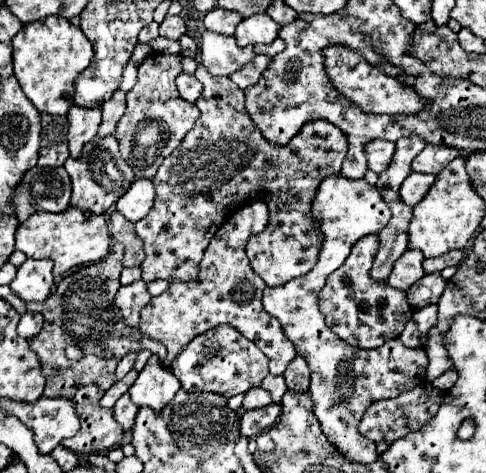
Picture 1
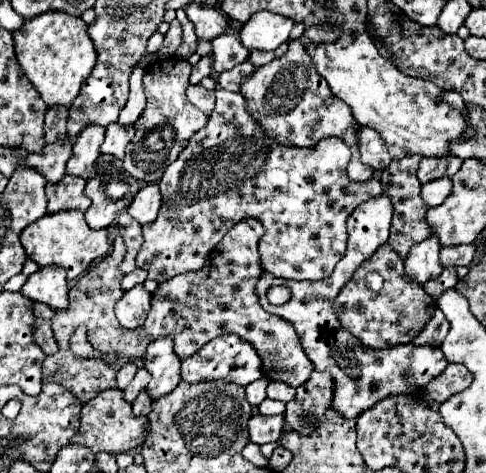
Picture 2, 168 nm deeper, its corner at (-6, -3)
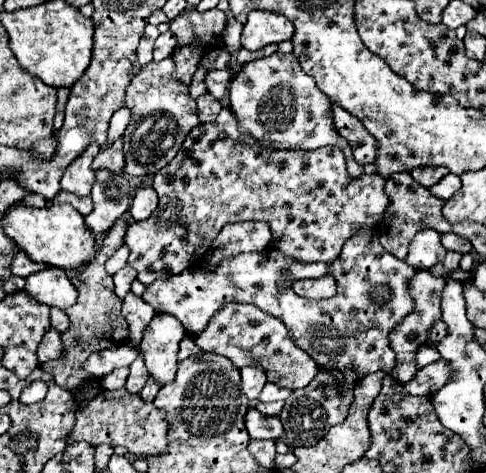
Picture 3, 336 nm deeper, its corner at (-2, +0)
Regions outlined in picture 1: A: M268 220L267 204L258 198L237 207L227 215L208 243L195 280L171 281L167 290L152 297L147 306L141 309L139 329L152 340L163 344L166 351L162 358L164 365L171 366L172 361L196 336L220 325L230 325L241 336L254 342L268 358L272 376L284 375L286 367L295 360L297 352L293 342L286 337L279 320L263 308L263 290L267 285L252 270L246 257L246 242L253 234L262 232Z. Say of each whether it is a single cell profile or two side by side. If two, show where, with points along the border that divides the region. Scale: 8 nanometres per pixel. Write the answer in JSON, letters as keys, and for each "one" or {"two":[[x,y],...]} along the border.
{"A":"one"}

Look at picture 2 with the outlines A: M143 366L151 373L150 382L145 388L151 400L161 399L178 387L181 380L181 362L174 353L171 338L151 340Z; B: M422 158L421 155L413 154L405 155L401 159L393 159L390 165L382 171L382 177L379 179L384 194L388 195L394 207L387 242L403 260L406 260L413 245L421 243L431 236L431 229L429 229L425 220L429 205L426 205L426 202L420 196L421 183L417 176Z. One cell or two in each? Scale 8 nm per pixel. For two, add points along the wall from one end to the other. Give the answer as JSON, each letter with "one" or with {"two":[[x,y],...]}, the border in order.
{"A":"one","B":"one"}

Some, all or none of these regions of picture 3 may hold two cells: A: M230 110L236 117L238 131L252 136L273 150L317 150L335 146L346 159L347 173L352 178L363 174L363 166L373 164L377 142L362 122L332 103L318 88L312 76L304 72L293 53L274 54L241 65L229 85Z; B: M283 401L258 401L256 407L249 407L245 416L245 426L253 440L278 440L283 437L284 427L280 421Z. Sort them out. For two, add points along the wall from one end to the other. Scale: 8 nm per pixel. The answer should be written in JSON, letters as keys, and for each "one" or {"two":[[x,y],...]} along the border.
{"A":{"two":[[332,103],[332,125],[347,142],[353,157],[362,167]]},"B":{"two":[[255,409],[266,415],[278,416]]}}

